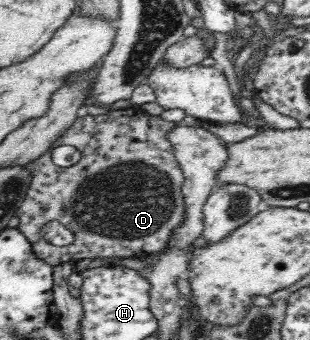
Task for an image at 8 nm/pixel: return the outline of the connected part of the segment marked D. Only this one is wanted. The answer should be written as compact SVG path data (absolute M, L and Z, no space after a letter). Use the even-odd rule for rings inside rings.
M132 106L130 108L119 110L109 109L106 113L97 116L90 116L87 113L83 113L78 119L76 119L76 123L74 123L64 135L58 137L58 139L50 145L50 148L36 159L37 168L32 171L32 185L30 185L30 189L28 189L28 193L26 193L26 199L24 199L22 205L20 205L20 209L16 211L16 215L20 217L18 228L20 228L20 231L26 235L28 240L30 240L30 243L32 243L34 254L36 254L38 258L42 258L42 260L49 263L51 266L62 262L72 262L75 264L81 259L100 259L103 257L134 257L144 259L150 255L156 255L166 245L172 229L183 220L184 200L181 187L184 176L181 172L181 167L175 159L172 144L168 142L168 132L174 126L178 126L179 124L180 123L160 120L158 116L146 114L140 107L134 108ZM134 125L144 125L144 141L142 141L142 143L138 143L138 135L136 135L136 137L126 137L128 133L134 133ZM63 145L75 147L81 153L80 160L73 166L62 168L52 162L52 150ZM49 221L59 221L62 225L65 225L70 229L70 231L74 233L75 242L69 246L55 246L50 244L47 240L44 240L42 233L40 233L40 229L42 229L42 227L44 227Z

